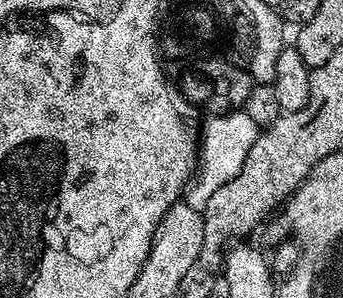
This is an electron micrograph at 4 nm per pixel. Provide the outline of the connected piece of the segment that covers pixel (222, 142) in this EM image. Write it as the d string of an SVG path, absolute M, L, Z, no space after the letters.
M244 111L218 113L208 118L210 121L199 129L199 164L197 172L183 194L184 204L193 209L204 210L211 195L223 187L223 183L231 183L235 175L243 167L243 159L247 159L247 151L251 151L251 143L255 143L259 128L255 120Z

